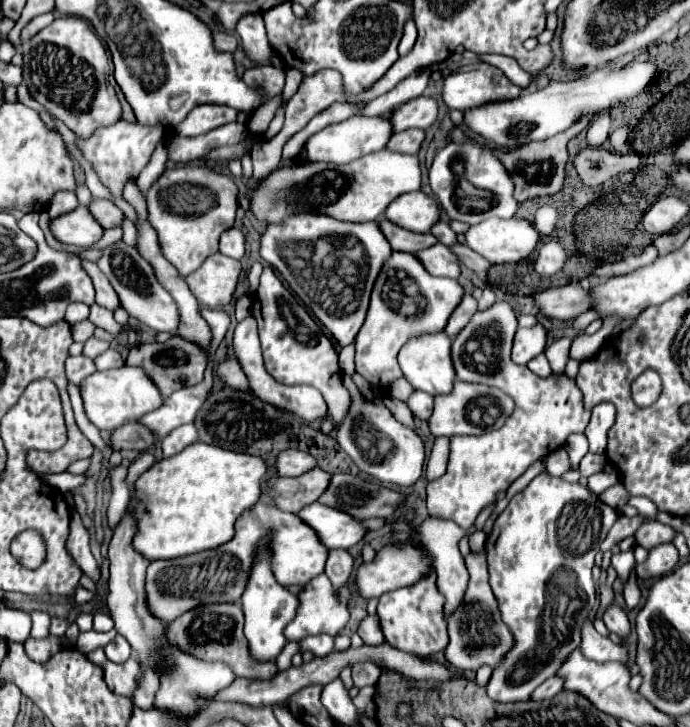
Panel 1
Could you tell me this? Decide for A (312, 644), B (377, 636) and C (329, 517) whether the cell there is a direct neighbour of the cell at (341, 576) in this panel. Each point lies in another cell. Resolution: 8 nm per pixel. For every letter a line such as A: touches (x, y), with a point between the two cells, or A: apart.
A: apart
B: apart
C: touches (338, 549)

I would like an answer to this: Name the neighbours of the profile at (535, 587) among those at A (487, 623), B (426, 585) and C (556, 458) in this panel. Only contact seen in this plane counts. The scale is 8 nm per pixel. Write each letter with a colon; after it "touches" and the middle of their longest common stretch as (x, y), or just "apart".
A: touches (497, 610)
B: apart
C: touches (552, 476)

